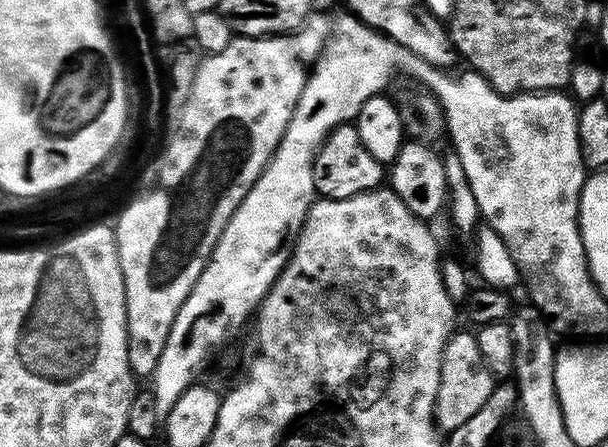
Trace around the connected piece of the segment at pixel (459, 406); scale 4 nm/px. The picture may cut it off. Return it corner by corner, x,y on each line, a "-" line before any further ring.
455,331
444,346
442,365
440,366
440,390
436,394
434,419
438,421
439,429
449,430
464,426
484,402
492,394
496,377
488,370
488,362
484,362
484,354
480,354
480,342
473,331

